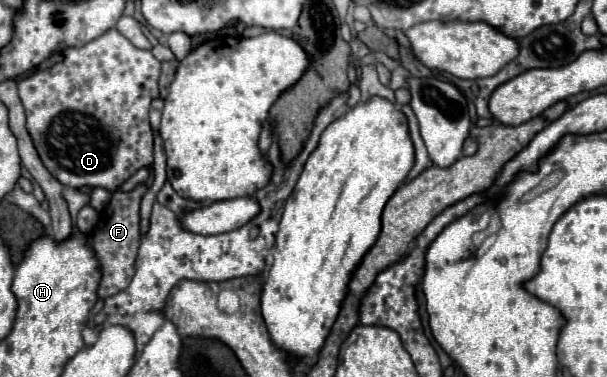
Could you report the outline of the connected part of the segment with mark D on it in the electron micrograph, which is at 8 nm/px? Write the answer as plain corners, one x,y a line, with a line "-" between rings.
108,30
104,32
100,38
88,42
86,46
80,46
80,48
70,48
70,50
64,50
64,62
48,68
48,70
38,70
26,78
22,78
18,82
18,94
20,94
20,100
24,104
24,110
26,110
26,128
30,132
30,138
34,142
34,148
42,160
42,164
46,166
46,170
56,178
60,180
64,186
72,186
72,188
78,188
78,186
100,186
100,188
106,188
110,192
114,192
122,182
126,182
138,168
142,166
150,166
152,164
152,144
154,144
154,132
150,128
149,111
150,102
154,100
154,90
156,90
156,96
158,96
158,78
160,78
160,62
152,56
150,50
140,50
136,48
128,38
124,38
118,30

